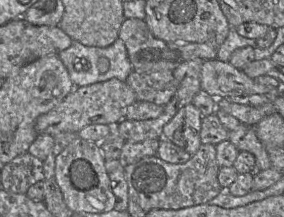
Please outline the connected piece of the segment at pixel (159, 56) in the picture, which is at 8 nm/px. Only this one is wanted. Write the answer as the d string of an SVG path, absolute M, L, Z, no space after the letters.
M125 19L118 38L124 42L133 71L136 72L173 71L182 63L195 58L211 60L217 57L217 48L204 43L167 42L156 38L142 19Z

